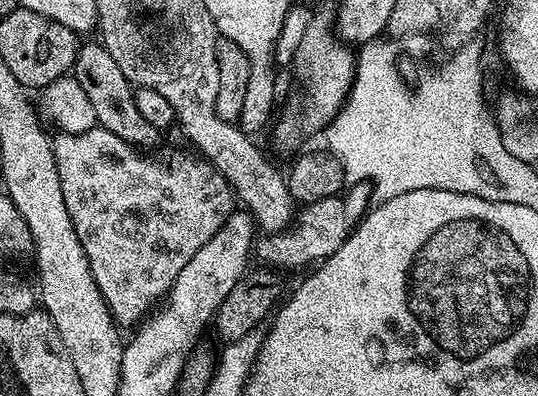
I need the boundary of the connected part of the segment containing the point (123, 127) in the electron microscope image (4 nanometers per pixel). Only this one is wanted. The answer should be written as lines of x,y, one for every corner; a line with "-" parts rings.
94,41
85,42
78,48
76,61
73,64
73,77
79,81
83,91
90,98
91,107
95,111
98,126
108,132
122,137
123,141
141,149
153,146
161,137
159,130
150,125
139,113
135,103
134,88
129,79
123,76
123,71
115,59
108,53
104,44

